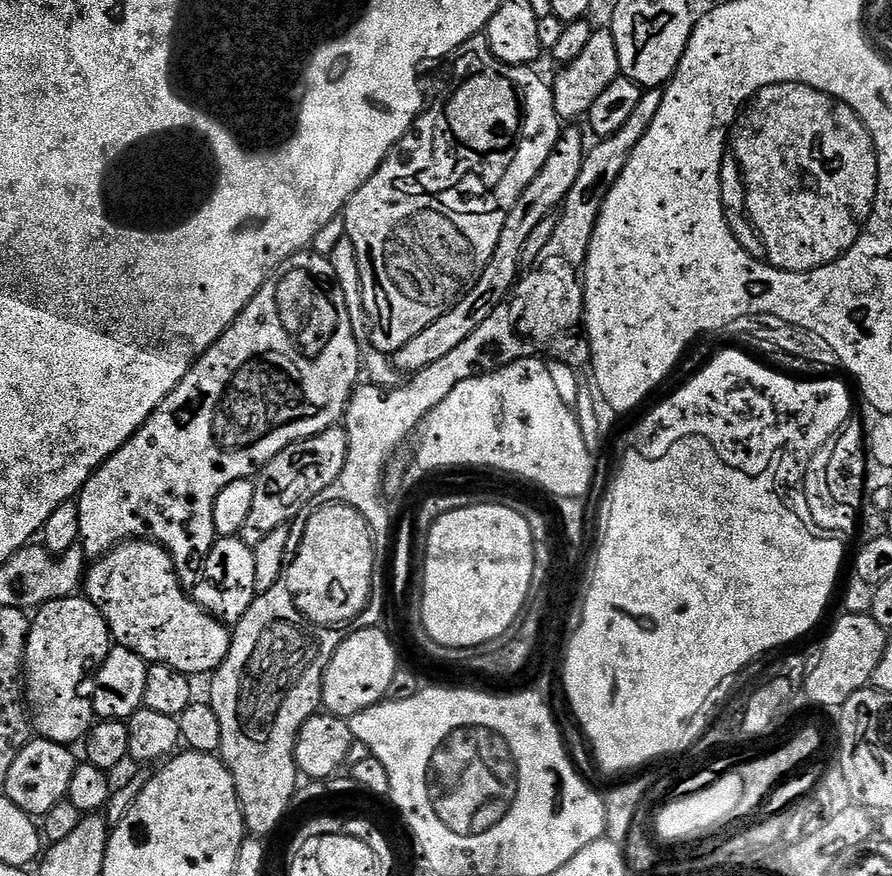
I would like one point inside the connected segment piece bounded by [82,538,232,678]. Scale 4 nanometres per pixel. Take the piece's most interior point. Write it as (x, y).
(136, 588)

